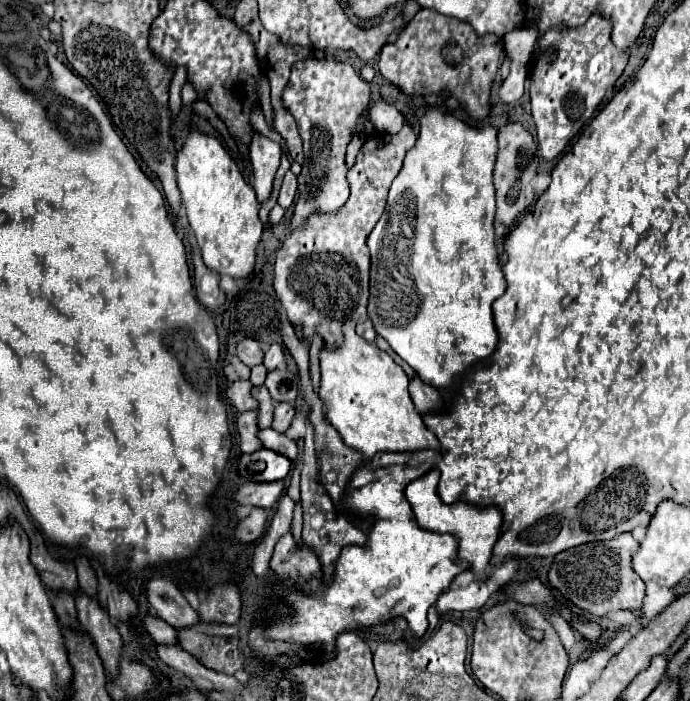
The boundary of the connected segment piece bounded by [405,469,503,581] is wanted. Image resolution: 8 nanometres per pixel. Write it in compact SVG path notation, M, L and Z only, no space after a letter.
M431 469L425 473L425 477L417 477L405 487L405 497L413 507L413 513L417 517L417 523L425 531L433 533L449 533L457 539L459 543L459 559L467 561L471 565L471 571L479 577L479 581L487 581L487 569L491 565L493 557L493 547L495 541L499 539L501 527L503 527L503 511L499 507L479 507L479 505L469 505L467 501L455 501L451 505L443 503L439 493L437 493L437 483L439 483L439 469Z

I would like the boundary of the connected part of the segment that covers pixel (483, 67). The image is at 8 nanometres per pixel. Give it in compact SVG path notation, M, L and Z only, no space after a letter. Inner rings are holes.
M419 9L411 23L399 33L395 43L385 43L379 55L379 71L401 87L408 96L417 94L417 82L426 94L447 91L473 119L485 119L491 113L491 83L499 69L499 59L503 55L503 39L497 35L479 37L473 27L455 17L441 15L435 9ZM459 63L471 67L471 81L463 83L457 79Z

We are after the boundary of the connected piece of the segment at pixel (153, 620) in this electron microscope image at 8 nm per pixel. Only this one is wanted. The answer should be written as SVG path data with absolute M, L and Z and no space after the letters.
M147 617L145 627L151 633L151 637L155 639L155 643L159 643L159 645L179 645L179 639L175 637L175 627L161 621L159 617Z

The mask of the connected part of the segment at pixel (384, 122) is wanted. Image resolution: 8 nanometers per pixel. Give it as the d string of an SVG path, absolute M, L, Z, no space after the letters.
M385 101L371 105L371 121L379 131L385 133L397 133L403 127L403 115Z

